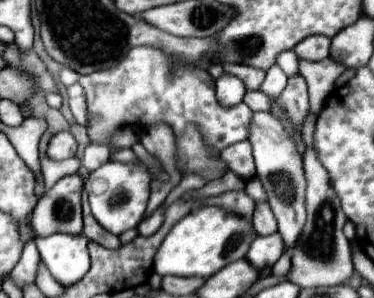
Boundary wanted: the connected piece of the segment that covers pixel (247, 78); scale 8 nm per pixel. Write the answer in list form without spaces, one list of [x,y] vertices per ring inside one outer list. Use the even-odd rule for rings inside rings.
[[[224,63],[222,65],[226,73],[232,73],[236,77],[240,77],[244,83],[246,83],[246,89],[258,89],[264,81],[264,71],[260,69],[254,69],[250,65],[240,65],[240,63]]]

